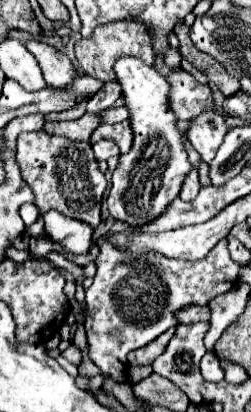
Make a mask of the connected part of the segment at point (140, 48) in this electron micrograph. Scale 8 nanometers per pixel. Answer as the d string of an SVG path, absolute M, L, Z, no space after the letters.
M123 20L117 24L103 24L101 28L95 28L95 32L89 38L81 38L75 44L75 56L81 64L81 68L86 74L107 82L107 80L115 80L113 76L113 60L117 60L119 56L137 56L141 58L145 64L153 66L153 50L149 44L149 36L147 32L141 28L141 24L137 24L135 20Z

